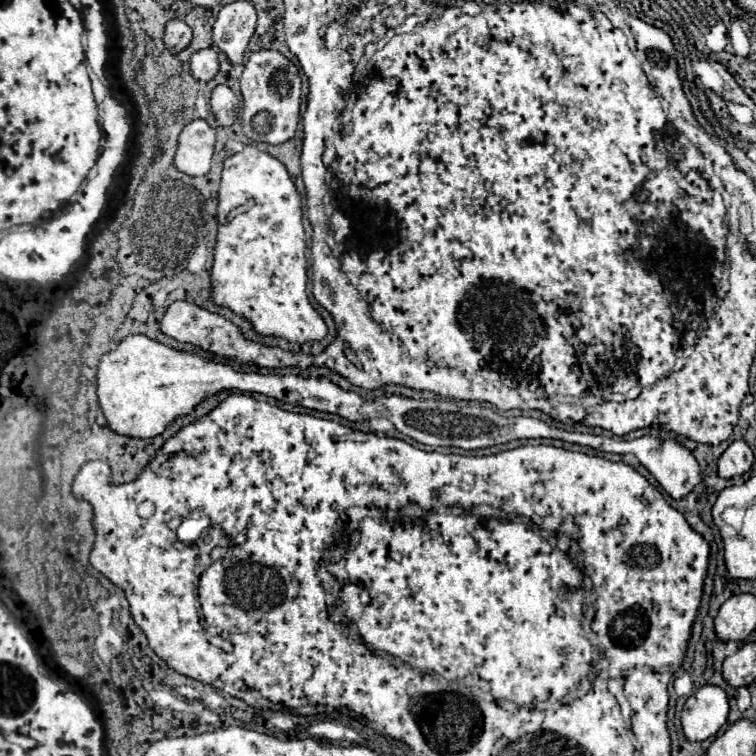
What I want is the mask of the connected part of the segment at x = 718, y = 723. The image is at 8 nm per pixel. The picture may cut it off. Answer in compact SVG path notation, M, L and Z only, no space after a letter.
M705 684L693 696L687 698L681 724L687 740L701 742L719 732L719 728L727 722L729 714L729 698L723 688Z

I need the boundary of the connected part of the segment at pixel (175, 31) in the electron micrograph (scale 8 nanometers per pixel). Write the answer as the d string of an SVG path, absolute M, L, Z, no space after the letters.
M171 20L165 26L165 46L169 48L169 52L179 54L181 50L185 50L191 44L193 38L193 30L183 22L183 20Z

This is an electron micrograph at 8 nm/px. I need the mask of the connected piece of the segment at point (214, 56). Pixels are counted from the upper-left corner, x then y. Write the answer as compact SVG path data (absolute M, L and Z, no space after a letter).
M205 48L199 50L191 56L189 60L191 64L191 74L201 80L201 82L209 82L215 78L215 74L219 72L219 54L213 48Z

